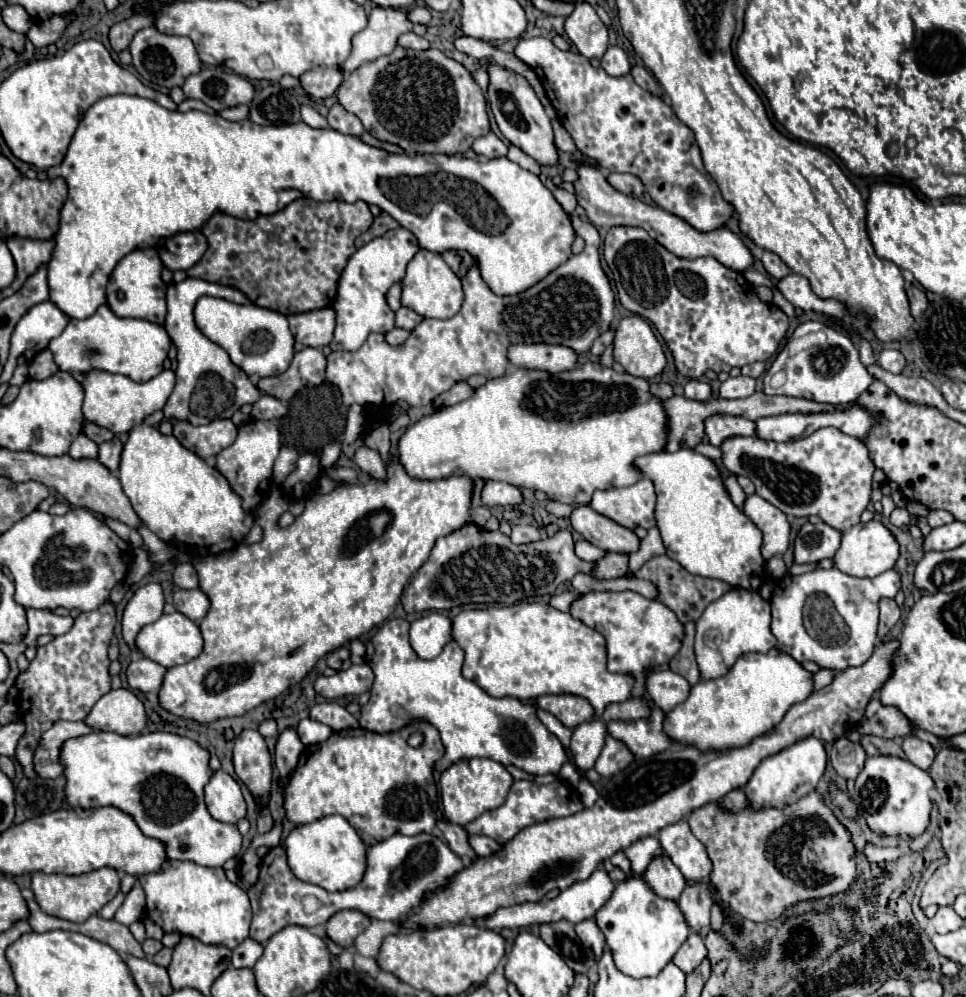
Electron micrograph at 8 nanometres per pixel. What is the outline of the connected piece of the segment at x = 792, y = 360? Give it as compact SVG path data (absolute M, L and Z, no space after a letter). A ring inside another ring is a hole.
M804 322L800 324L792 338L800 338L812 332L824 332L826 334L826 344L824 346L814 346L808 350L802 350L796 356L790 356L788 350L784 348L778 358L772 362L770 370L764 374L764 394L782 394L782 396L796 396L796 398L806 398L806 400L814 400L814 402L824 402L824 404L852 404L856 402L866 390L868 386L874 382L874 376L868 372L868 368L860 362L860 354L854 348L854 344L850 342L850 338L822 322ZM784 370L786 372L786 382L780 388L772 388L770 386L770 378L778 372Z

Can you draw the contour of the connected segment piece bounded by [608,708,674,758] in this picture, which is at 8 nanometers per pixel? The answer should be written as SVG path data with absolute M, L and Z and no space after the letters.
M654 708L646 720L608 722L608 734L622 740L634 756L648 758L674 744L674 740L664 732L664 718L666 714L660 708Z

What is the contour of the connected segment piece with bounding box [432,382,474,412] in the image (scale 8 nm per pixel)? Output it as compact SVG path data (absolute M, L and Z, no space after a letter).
M458 382L458 384L454 384L450 390L442 392L442 394L432 402L432 404L434 404L434 412L438 412L438 410L444 408L444 406L452 406L452 404L464 402L464 400L468 400L472 394L474 394L474 390L472 390L466 382Z

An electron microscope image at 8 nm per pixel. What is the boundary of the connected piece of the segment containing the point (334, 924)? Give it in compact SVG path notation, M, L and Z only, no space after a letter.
M340 910L328 920L326 932L338 946L348 948L354 944L356 936L364 932L368 926L370 918L364 916L360 910Z

